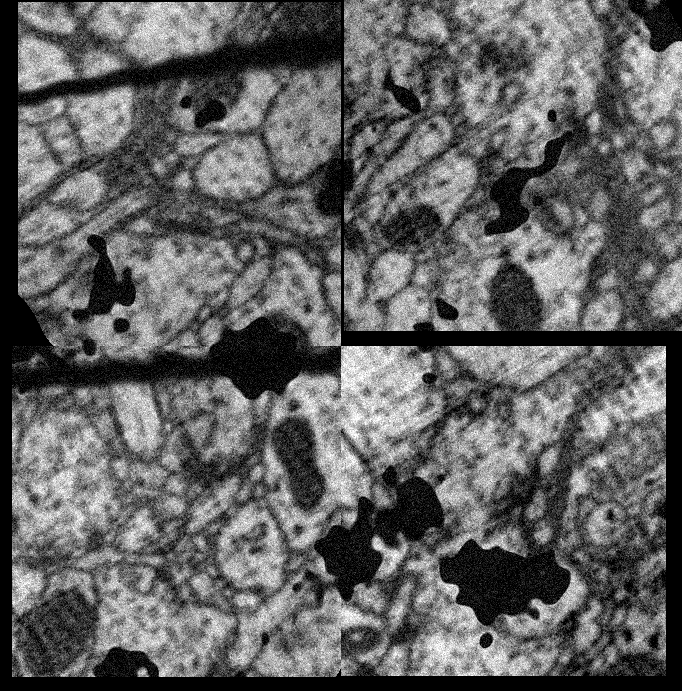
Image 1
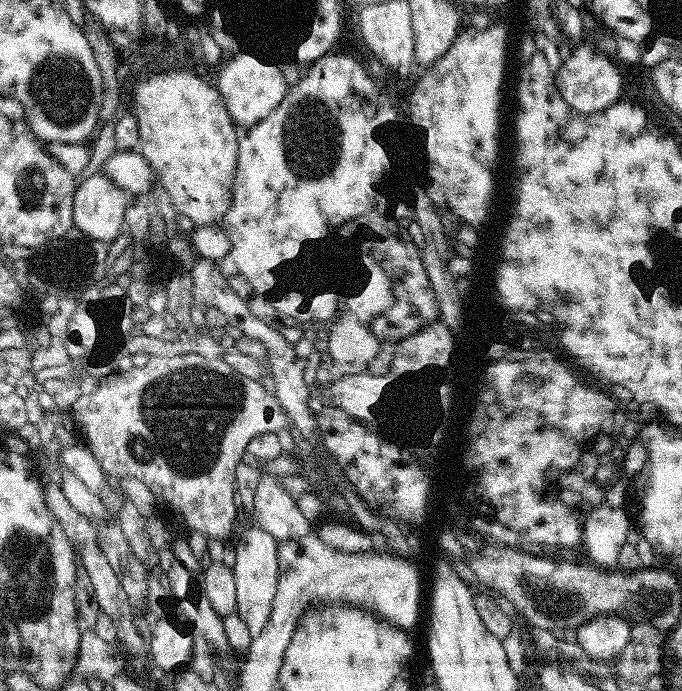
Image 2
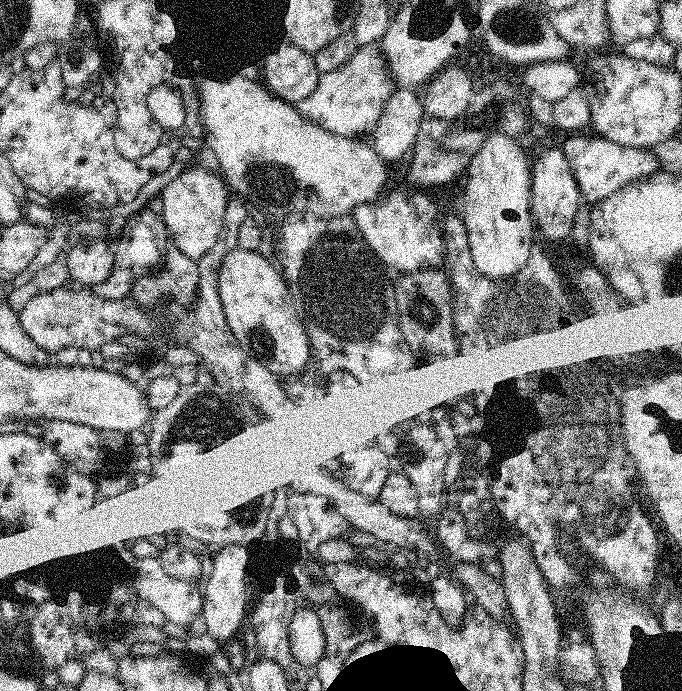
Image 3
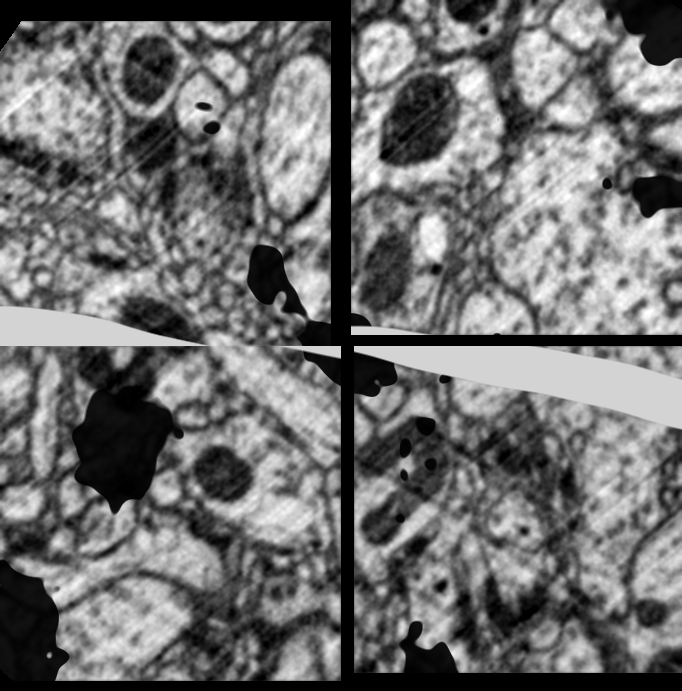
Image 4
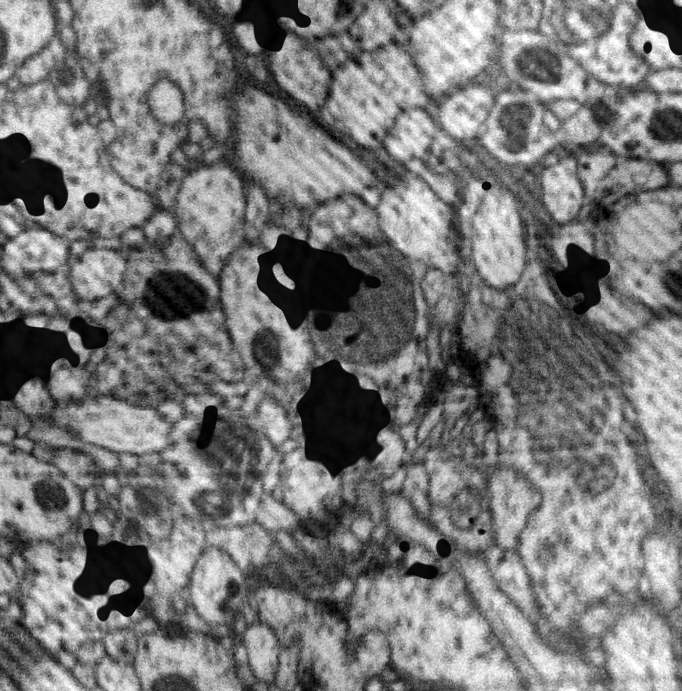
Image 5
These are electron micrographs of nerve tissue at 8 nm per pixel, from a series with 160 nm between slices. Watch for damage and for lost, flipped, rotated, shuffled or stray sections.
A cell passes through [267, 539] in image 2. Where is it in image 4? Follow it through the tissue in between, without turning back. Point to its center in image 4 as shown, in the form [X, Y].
[109, 521]

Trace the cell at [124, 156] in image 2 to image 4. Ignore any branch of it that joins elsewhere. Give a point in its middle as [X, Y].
[225, 64]

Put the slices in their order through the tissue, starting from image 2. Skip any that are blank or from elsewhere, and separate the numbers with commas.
2, 4, 1, 5, 3

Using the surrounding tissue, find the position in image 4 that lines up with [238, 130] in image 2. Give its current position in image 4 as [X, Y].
[369, 67]

